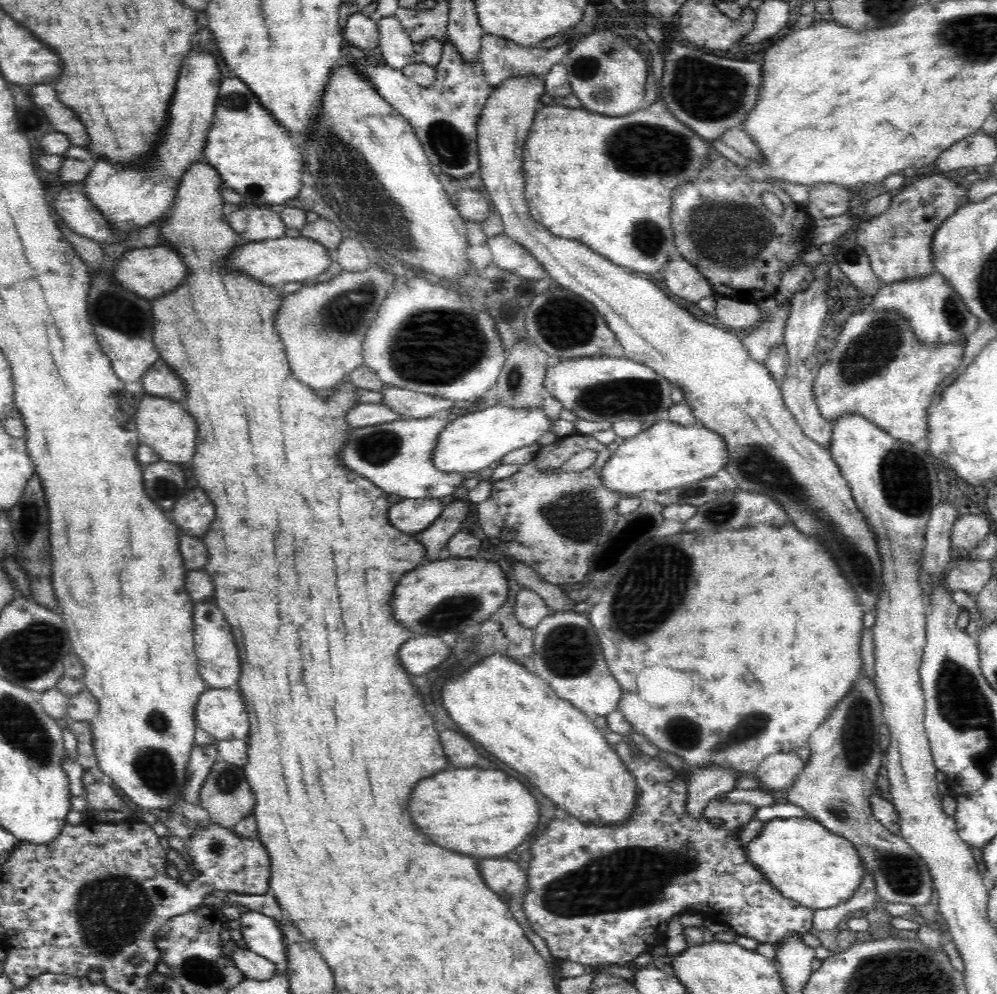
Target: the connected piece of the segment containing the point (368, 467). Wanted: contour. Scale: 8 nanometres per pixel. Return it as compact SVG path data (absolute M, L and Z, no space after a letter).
M458 410L454 414L436 418L402 419L377 426L356 428L345 445L341 460L355 473L361 473L388 494L402 499L439 499L448 497L462 485L461 472L446 472L433 463L437 443L444 431L456 416L468 414L474 410Z

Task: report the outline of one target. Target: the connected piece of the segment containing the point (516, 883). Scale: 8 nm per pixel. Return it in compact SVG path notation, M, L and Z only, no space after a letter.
M482 860L482 878L495 893L524 895L529 891L528 875L512 860Z

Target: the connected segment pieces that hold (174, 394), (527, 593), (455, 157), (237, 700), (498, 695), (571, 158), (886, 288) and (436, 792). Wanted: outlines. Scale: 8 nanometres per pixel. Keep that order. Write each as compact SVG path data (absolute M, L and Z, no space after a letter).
M162 362L154 363L136 386L140 386L148 395L160 396L181 404L184 400L182 381L178 380L178 376L174 376L174 372L170 372L170 368L166 368L166 364Z
M522 587L516 595L515 616L522 627L535 629L552 611L536 592Z
M448 38L443 43L440 62L435 66L437 70L435 82L427 87L411 83L401 71L390 68L386 62L383 64L373 64L368 59L353 59L353 62L354 66L358 67L358 71L362 71L363 76L369 77L369 81L372 82L378 94L386 99L399 112L399 115L403 116L411 124L432 166L440 166L442 174L447 174L459 181L466 180L474 172L478 172L480 163L477 124L482 114L482 108L484 108L488 97L493 91L489 82L486 81L487 77L479 61L464 61L464 59L460 58L458 49L454 47Z
M237 687L205 690L197 703L195 722L216 741L248 736L249 716Z
M499 652L492 654L492 656L486 656L484 660L480 660L478 664L472 664L465 670L462 670L462 674L450 682L446 682L442 686L442 698L444 698L444 708L450 712L450 718L458 724L458 728L462 732L466 732L472 740L484 754L490 754L490 756L496 756L500 758L502 762L506 762L510 768L514 768L516 772L524 774L534 786L538 786L542 790L542 794L546 794L550 800L554 800L554 804L558 807L562 807L564 811L578 819L580 822L590 824L591 826L624 826L628 823L633 815L636 814L637 808L637 780L634 779L633 773L626 768L621 756L615 751L606 738L604 737L605 731L595 725L593 718L589 714L585 714L578 708L575 708L570 702L560 698L547 682L544 682L542 678L536 676L531 668L526 668L522 664L518 664L516 660L509 656L504 656Z
M662 100L647 105L638 112L624 116L608 116L600 113L586 112L578 108L568 108L562 105L542 106L535 114L532 128L529 130L523 145L524 176L526 176L525 197L528 203L529 215L533 221L542 224L552 234L577 240L584 243L599 255L605 256L610 262L626 268L634 268L638 272L660 272L676 250L674 231L671 228L671 193L679 184L690 181L703 168L703 157L710 152L707 141L691 128L682 124L665 106Z
M936 269L923 277L906 278L890 284L884 284L878 289L878 294L873 296L874 309L888 309L892 312L900 312L908 318L913 331L924 342L965 341L978 328L980 321L973 312L969 311L965 301L956 294L953 287Z
M456 768L440 772L430 780L422 780L414 790L414 800L410 800L410 814L418 828L430 836L436 844L478 858L502 858L520 846L536 828L540 820L540 806L532 792L516 778L504 774L502 770L486 768Z

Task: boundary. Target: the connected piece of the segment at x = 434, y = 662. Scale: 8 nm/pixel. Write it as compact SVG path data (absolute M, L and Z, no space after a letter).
M418 635L414 636L401 647L400 659L410 674L426 674L438 668L446 658L450 658L452 646L444 643L439 635Z

